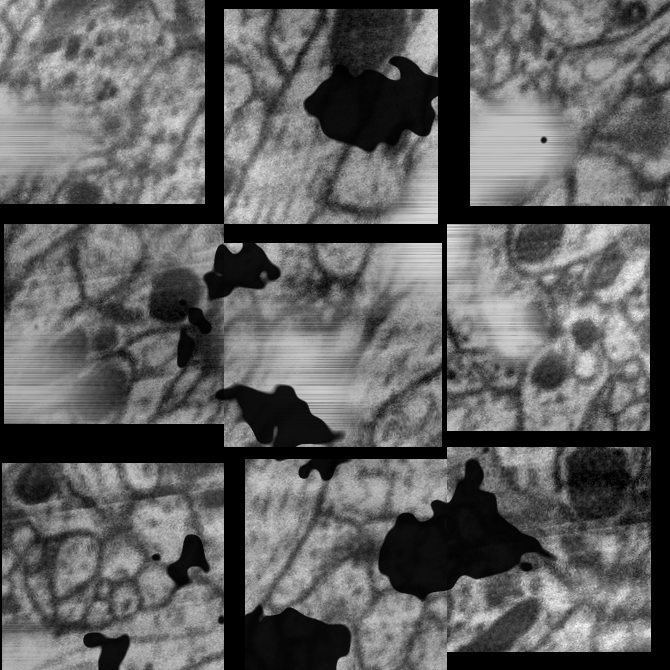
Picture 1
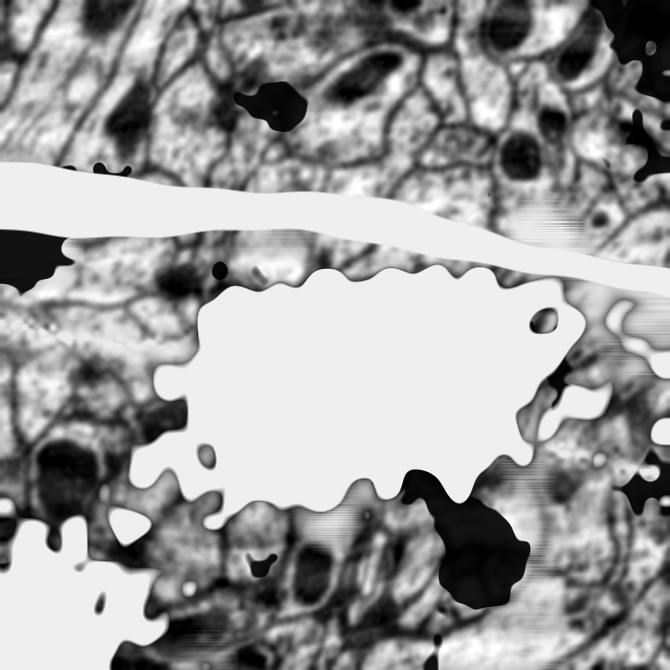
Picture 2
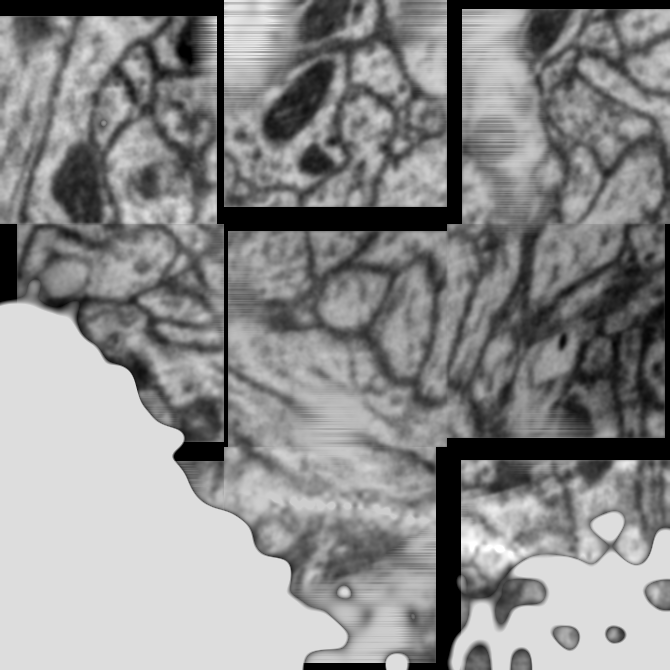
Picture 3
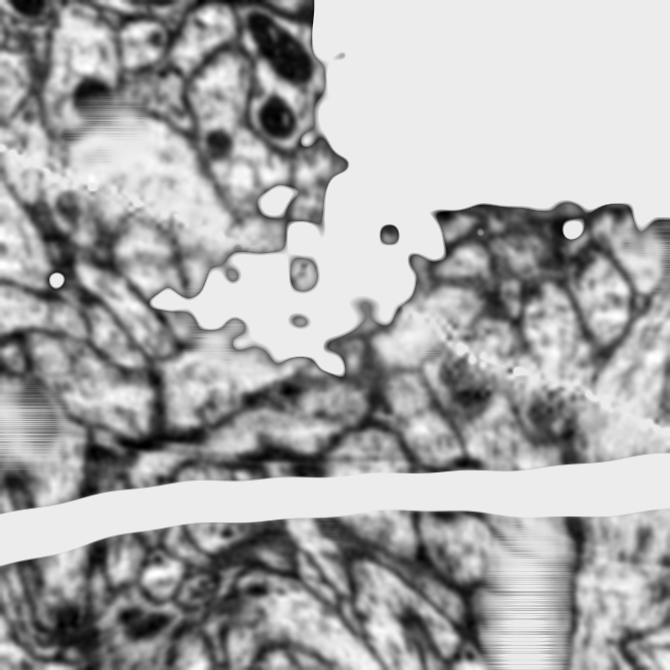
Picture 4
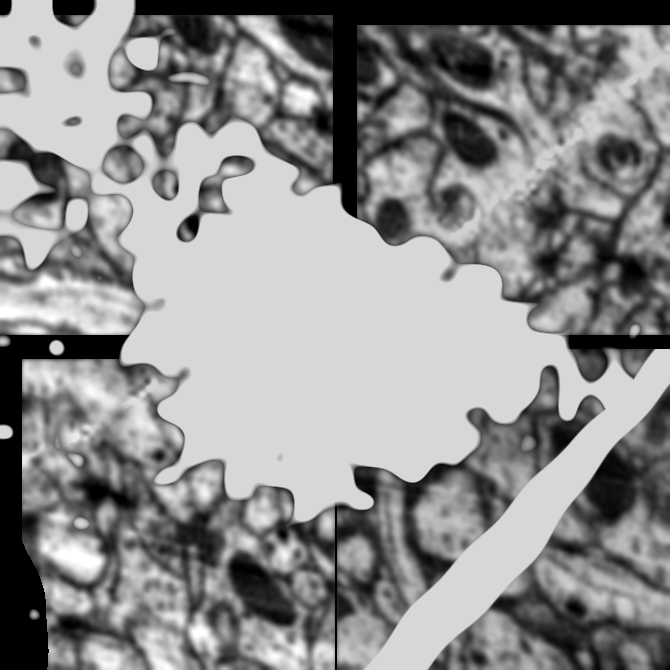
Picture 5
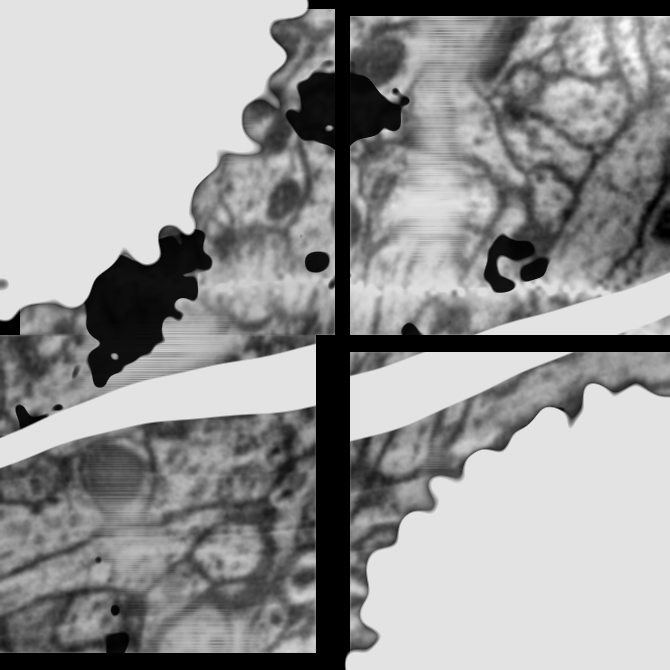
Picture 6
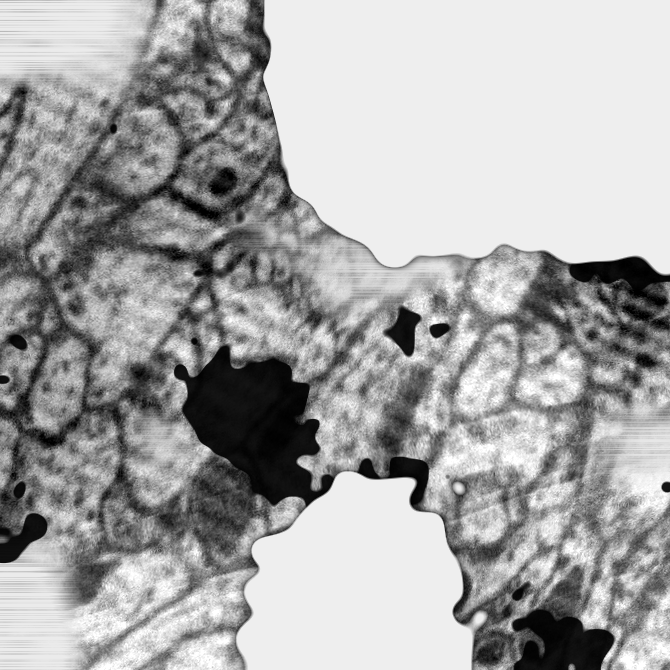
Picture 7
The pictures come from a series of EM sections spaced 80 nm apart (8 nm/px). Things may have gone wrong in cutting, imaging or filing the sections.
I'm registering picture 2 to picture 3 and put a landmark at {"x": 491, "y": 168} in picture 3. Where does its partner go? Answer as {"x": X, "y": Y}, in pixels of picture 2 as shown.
{"x": 512, "y": 181}

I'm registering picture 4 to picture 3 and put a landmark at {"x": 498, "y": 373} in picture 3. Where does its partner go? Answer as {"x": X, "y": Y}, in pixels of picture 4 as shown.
{"x": 111, "y": 350}

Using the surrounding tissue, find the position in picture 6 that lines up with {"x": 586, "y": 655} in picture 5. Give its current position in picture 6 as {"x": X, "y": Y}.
{"x": 131, "y": 619}

